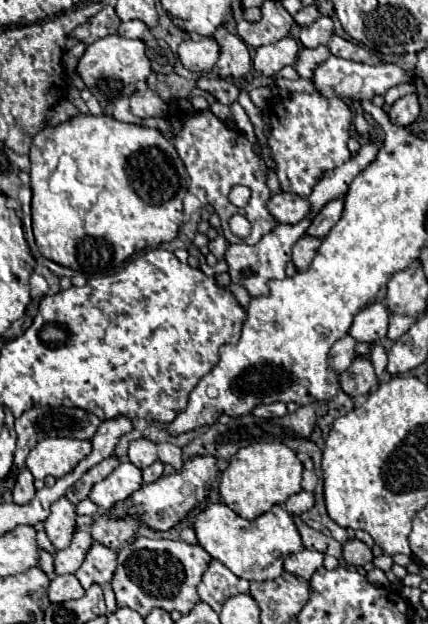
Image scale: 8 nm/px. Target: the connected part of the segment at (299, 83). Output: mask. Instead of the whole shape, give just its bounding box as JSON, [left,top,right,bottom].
[273,78,317,92]

